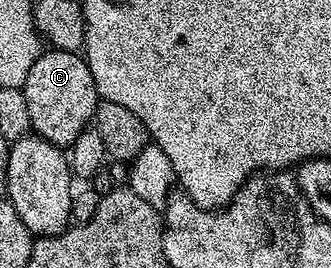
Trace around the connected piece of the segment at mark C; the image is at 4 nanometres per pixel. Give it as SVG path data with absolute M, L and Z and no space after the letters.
M52 47L40 52L22 90L29 102L29 119L34 136L44 137L49 143L60 147L71 147L94 122L101 100L93 83L93 71L89 71L86 60L78 52L70 53Z

